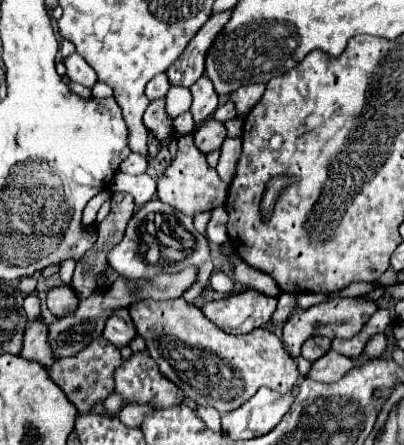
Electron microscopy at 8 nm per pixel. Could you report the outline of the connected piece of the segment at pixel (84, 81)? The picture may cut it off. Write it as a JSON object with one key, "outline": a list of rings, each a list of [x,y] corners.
{"outline":[[[72,54],[70,58],[64,60],[66,62],[66,70],[68,70],[68,78],[72,82],[78,82],[86,88],[92,88],[96,82],[98,82],[98,76],[96,72],[86,64],[84,58],[80,58],[78,54]]]}

